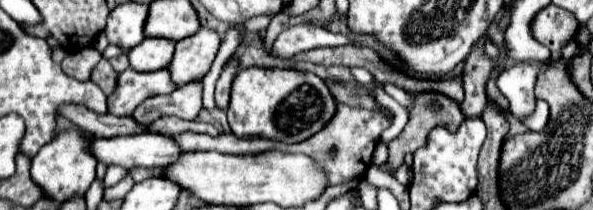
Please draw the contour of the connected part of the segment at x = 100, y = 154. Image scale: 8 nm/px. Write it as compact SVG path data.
M155 133L113 137L113 139L95 139L91 149L93 149L93 155L101 163L121 165L125 169L169 167L183 153L171 135L155 135Z

